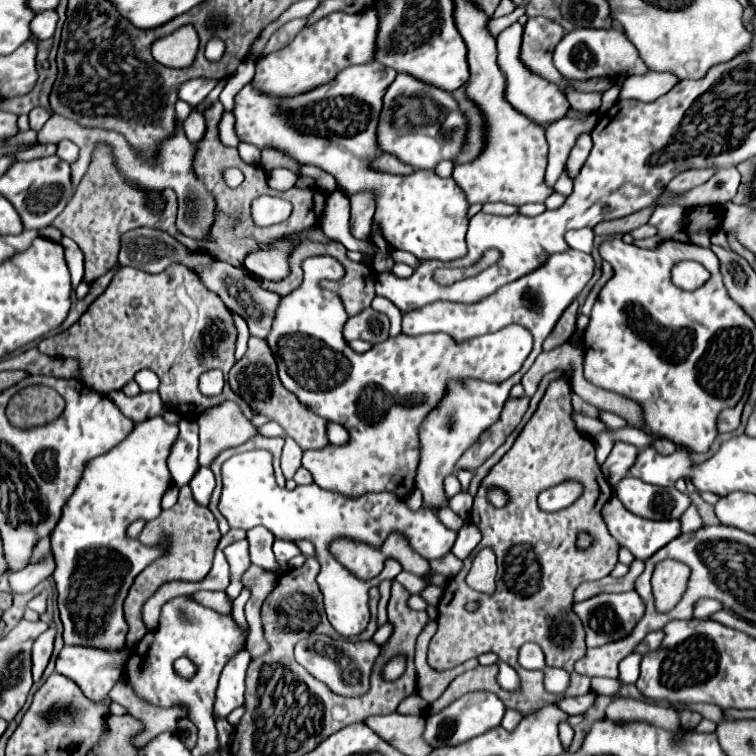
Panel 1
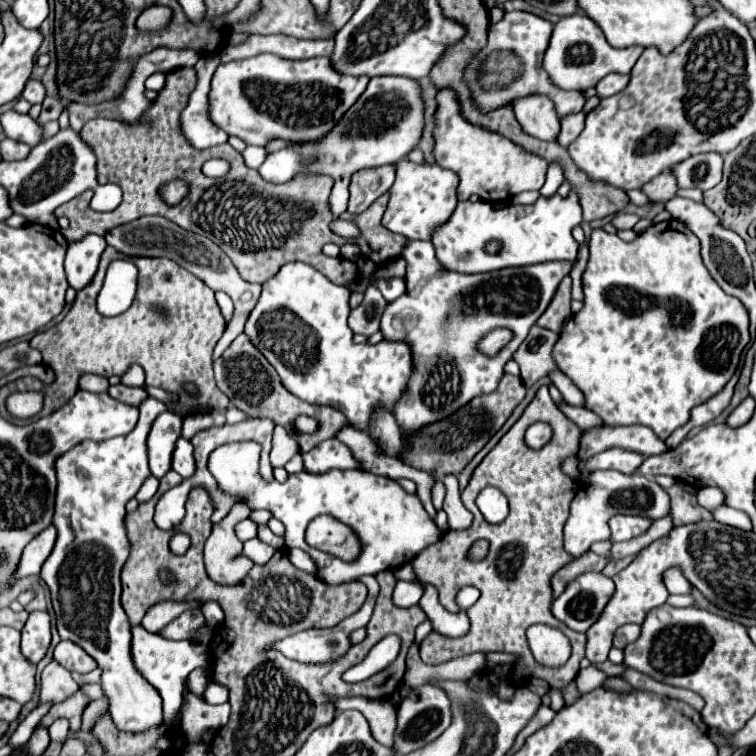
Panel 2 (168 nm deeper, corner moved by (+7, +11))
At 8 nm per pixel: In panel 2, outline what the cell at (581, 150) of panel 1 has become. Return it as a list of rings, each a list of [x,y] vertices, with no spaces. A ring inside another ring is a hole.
[[[551,165],[547,171],[547,181],[543,185],[543,189],[539,191],[543,197],[551,197],[553,193],[557,193],[557,189],[561,187],[563,177],[561,177],[561,169],[557,169],[557,165]]]

